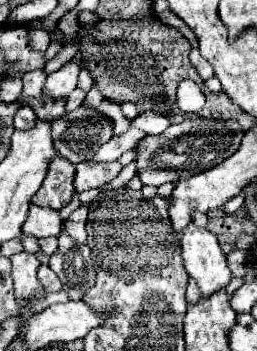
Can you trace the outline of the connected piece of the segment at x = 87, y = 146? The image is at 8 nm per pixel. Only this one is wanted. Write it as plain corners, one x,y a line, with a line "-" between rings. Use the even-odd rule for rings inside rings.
80,106
52,122
52,138
58,154
72,164
80,164
112,138
114,122
94,108

